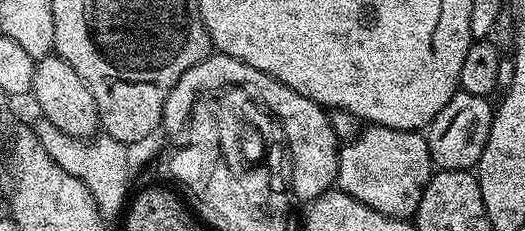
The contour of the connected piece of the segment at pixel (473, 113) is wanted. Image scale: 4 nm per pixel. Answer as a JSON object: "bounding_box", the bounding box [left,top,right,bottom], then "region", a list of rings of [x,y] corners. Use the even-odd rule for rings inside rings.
{"bounding_box":[424,90,494,172],"region":[[[461,90],[436,114],[424,135],[430,151],[430,163],[435,169],[443,172],[465,172],[473,169],[478,163],[484,146],[490,140],[490,127],[494,121],[494,108],[491,101],[484,96],[468,94]]]}

